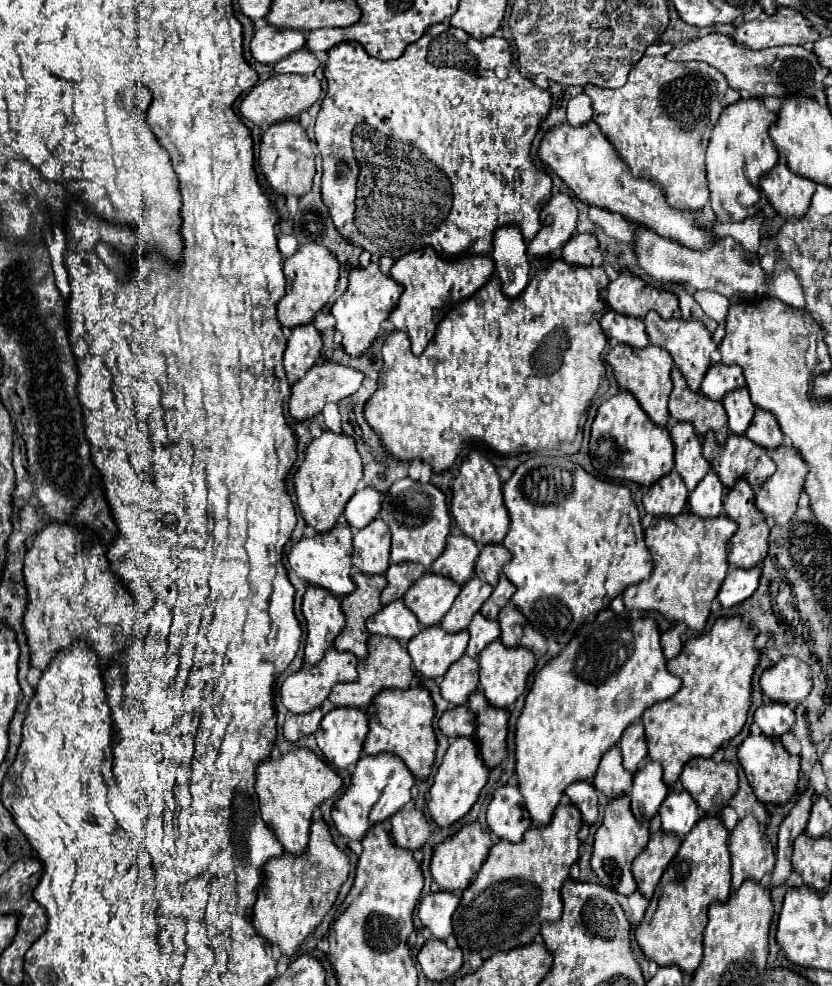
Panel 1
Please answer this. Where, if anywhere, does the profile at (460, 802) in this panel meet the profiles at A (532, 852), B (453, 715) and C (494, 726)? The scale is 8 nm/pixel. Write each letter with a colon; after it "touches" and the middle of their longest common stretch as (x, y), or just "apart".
A: apart
B: touches (462, 736)
C: touches (479, 753)

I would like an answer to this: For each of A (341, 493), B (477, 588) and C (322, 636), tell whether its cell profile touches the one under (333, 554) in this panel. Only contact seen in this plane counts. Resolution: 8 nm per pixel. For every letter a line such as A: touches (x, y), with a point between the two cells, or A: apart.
A: touches (329, 529)
B: apart
C: touches (329, 590)

